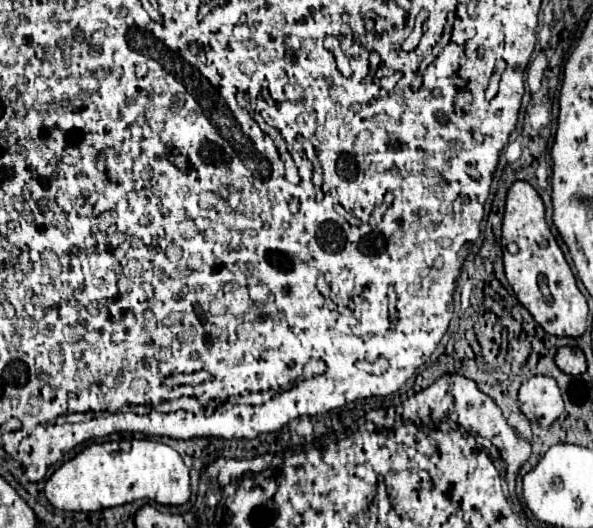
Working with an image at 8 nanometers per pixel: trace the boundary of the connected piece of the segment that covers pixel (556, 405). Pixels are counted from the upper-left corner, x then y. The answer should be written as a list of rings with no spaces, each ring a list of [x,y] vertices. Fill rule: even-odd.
[[[532,376],[520,386],[518,404],[522,414],[540,426],[550,426],[562,412],[564,402],[556,380],[550,376]]]

